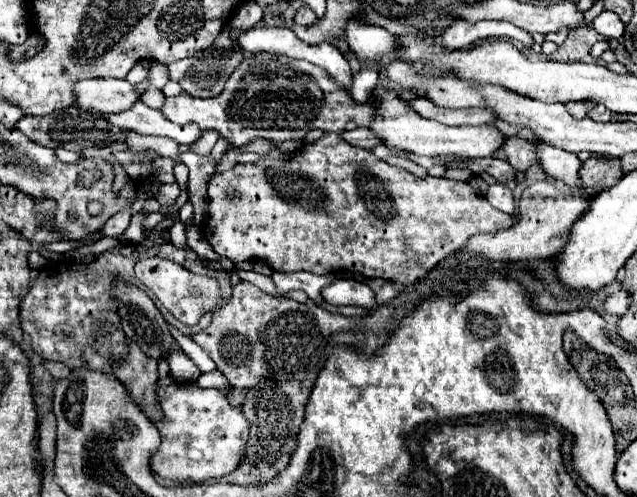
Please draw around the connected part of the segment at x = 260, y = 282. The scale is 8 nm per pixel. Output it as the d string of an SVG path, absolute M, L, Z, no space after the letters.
M235 267L231 271L236 272L241 280L248 281L262 291L265 291L266 293L269 293L275 297L279 297L279 294L275 289L275 285L270 277L254 271L238 270Z

